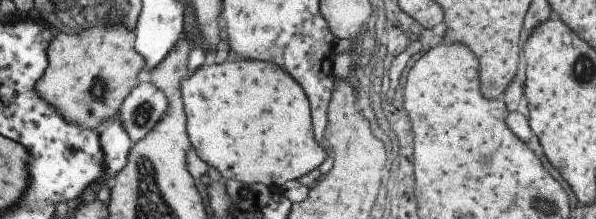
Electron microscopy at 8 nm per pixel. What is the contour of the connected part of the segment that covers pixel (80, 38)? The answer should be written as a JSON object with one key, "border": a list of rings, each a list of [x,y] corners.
{"border":[[[123,20],[115,25],[101,25],[81,31],[81,33],[58,33],[47,46],[47,67],[41,74],[39,81],[35,83],[35,93],[51,105],[55,111],[59,111],[61,119],[83,127],[83,129],[97,129],[99,123],[103,123],[118,112],[121,103],[131,89],[137,84],[137,75],[143,71],[143,57],[133,49],[135,32],[128,30]]]}

